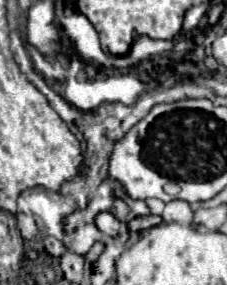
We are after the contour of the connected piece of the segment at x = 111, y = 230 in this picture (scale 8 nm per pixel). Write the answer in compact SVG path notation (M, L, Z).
M109 212L99 214L99 216L95 218L95 224L97 224L97 228L99 228L103 234L107 234L107 236L111 236L111 238L117 238L117 236L119 236L121 222L119 222L113 214L109 214Z

